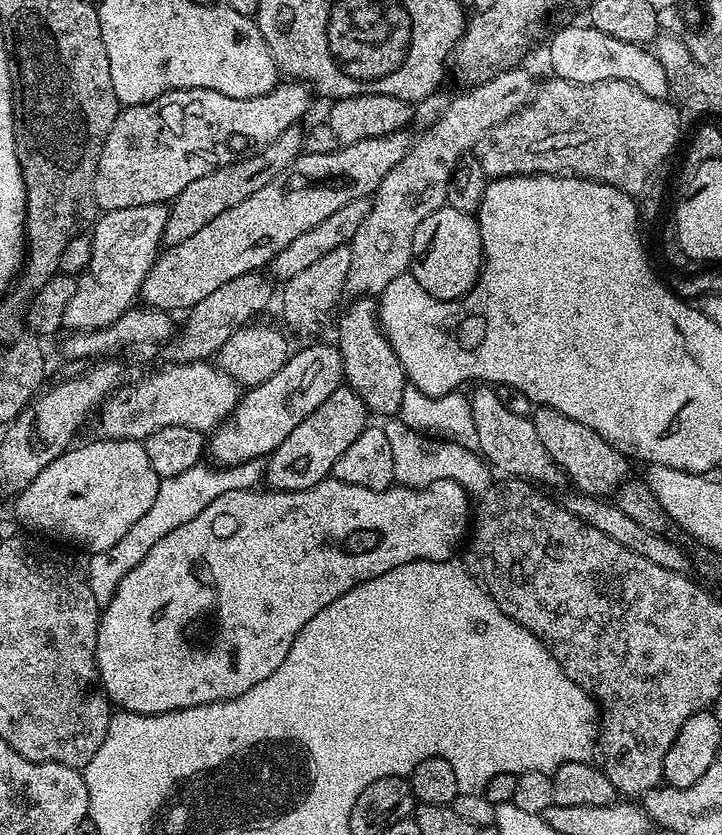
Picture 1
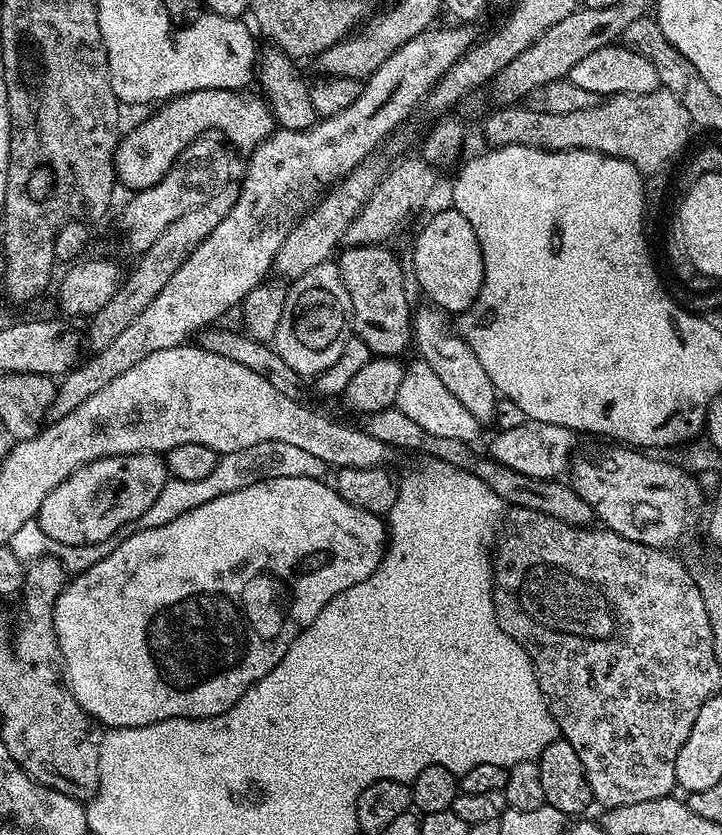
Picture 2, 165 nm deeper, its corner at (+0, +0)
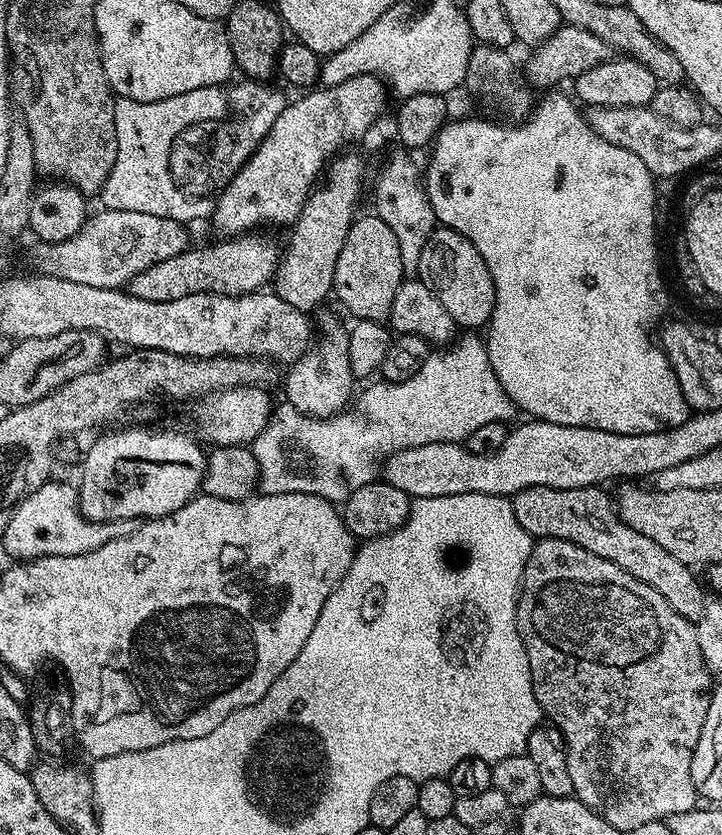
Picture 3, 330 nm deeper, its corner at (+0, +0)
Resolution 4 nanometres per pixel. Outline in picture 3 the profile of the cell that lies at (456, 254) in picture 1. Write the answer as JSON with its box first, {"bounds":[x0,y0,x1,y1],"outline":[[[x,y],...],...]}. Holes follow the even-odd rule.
{"bounds":[417,226,494,330],"outline":[[[437,226],[422,247],[418,260],[417,277],[446,306],[446,314],[454,318],[457,329],[480,330],[487,325],[494,310],[494,278],[490,278],[490,270],[486,262],[482,262],[482,254],[474,250],[474,246],[462,234],[443,226]]]}

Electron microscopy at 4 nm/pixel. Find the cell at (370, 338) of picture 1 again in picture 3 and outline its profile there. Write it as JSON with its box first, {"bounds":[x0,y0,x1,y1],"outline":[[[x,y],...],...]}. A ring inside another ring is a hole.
{"bounds":[334,215,405,322],"outline":[[[357,215],[350,234],[346,234],[342,254],[338,254],[338,266],[334,266],[334,296],[344,303],[352,318],[384,322],[390,314],[390,306],[394,306],[394,294],[398,294],[398,286],[405,279],[401,251],[393,231],[378,215]]]}

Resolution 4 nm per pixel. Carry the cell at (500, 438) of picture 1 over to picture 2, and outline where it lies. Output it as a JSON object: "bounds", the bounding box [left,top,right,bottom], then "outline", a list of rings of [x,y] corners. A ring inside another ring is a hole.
{"bounds":[412,307,498,421],"outline":[[[417,307],[412,317],[412,338],[414,348],[420,351],[417,352],[419,359],[423,360],[426,366],[430,366],[434,374],[438,374],[438,378],[446,385],[446,390],[450,390],[450,394],[454,394],[454,398],[458,398],[458,402],[462,402],[462,406],[466,406],[466,410],[470,410],[476,420],[491,421],[496,413],[498,393],[493,388],[486,370],[482,370],[482,362],[478,362],[474,350],[466,346],[464,339],[454,331],[453,325],[444,321],[447,319],[439,308],[422,307]]]}

